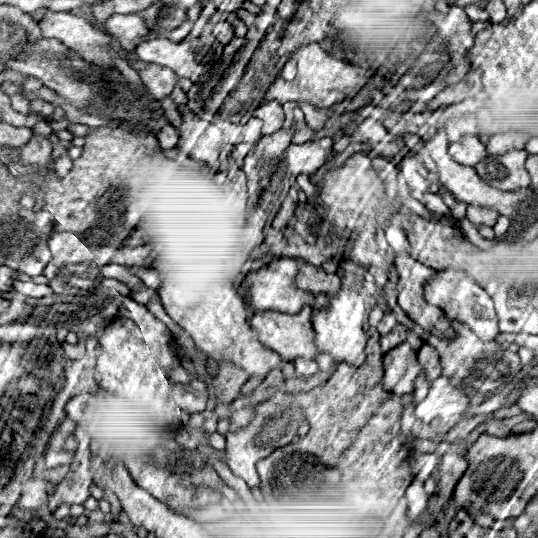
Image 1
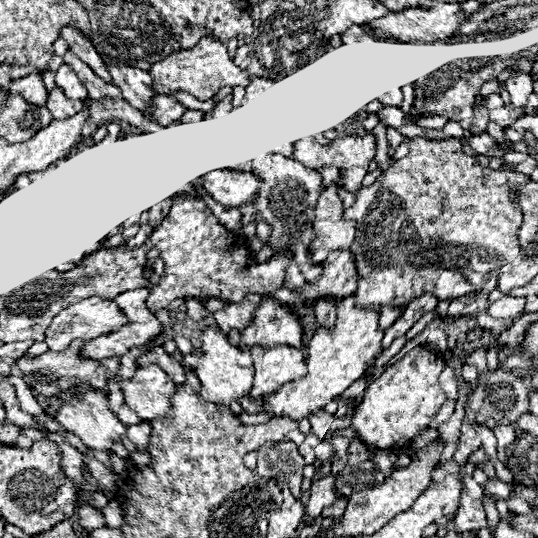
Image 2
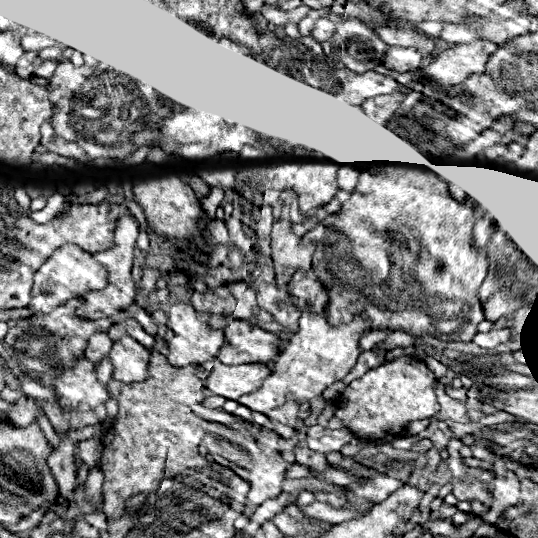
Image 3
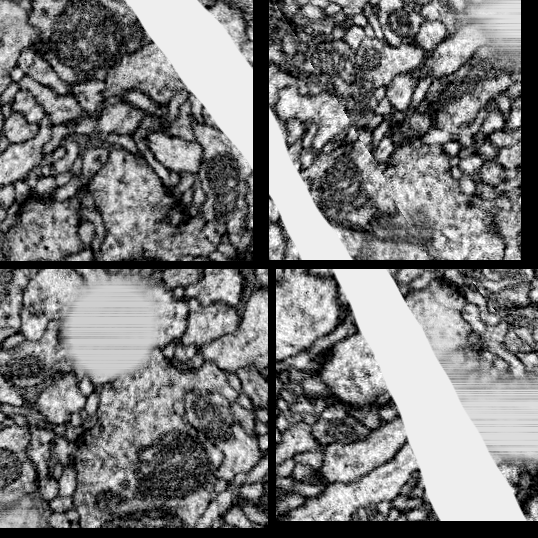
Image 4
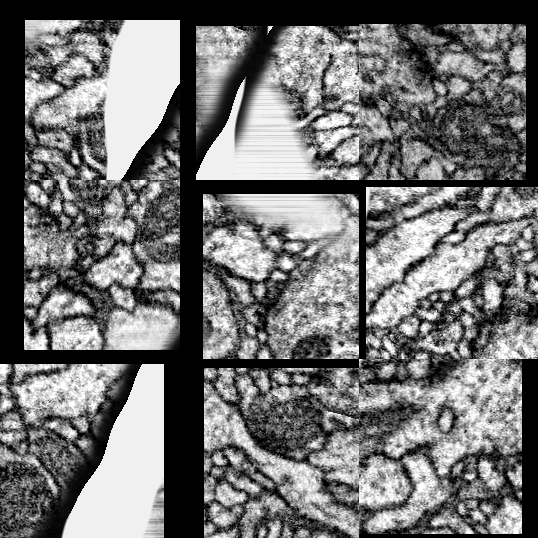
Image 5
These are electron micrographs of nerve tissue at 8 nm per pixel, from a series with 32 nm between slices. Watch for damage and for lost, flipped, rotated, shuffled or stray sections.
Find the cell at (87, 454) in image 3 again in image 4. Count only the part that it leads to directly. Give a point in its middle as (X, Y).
(65, 450)

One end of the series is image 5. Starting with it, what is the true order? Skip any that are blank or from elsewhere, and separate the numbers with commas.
5, 2, 4, 1, 3

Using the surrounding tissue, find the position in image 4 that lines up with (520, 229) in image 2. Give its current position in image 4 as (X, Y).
(504, 253)

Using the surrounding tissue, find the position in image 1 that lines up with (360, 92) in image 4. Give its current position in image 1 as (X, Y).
(209, 85)

